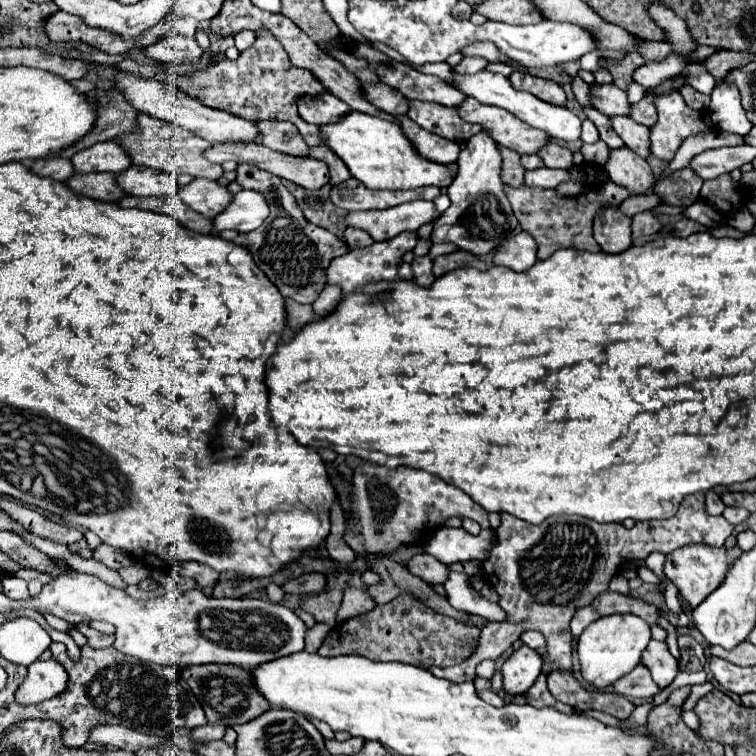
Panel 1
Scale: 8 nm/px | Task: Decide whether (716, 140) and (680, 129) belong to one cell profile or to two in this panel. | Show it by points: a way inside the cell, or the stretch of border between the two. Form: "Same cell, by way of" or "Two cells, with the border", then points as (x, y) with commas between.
Two cells, with the border (670, 162), (684, 140), (695, 135), (707, 134), (714, 130)

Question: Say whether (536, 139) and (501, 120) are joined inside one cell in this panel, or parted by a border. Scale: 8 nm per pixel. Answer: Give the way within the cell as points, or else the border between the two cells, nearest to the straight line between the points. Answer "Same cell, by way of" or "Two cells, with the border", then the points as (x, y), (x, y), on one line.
Same cell, by way of (516, 128)

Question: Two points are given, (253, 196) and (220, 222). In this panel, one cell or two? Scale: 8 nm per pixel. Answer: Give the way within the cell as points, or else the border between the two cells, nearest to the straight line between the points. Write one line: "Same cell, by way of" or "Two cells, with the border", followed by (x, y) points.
Same cell, by way of (238, 215)

